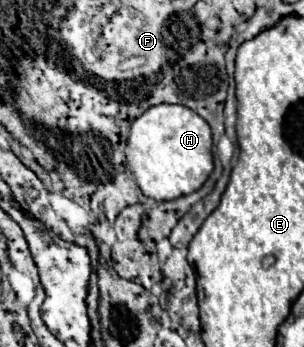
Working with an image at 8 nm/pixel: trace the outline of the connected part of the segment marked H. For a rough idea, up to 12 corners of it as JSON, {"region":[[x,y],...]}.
{"region":[[186,106],[132,122],[144,196],[192,194],[214,168],[210,126]]}

